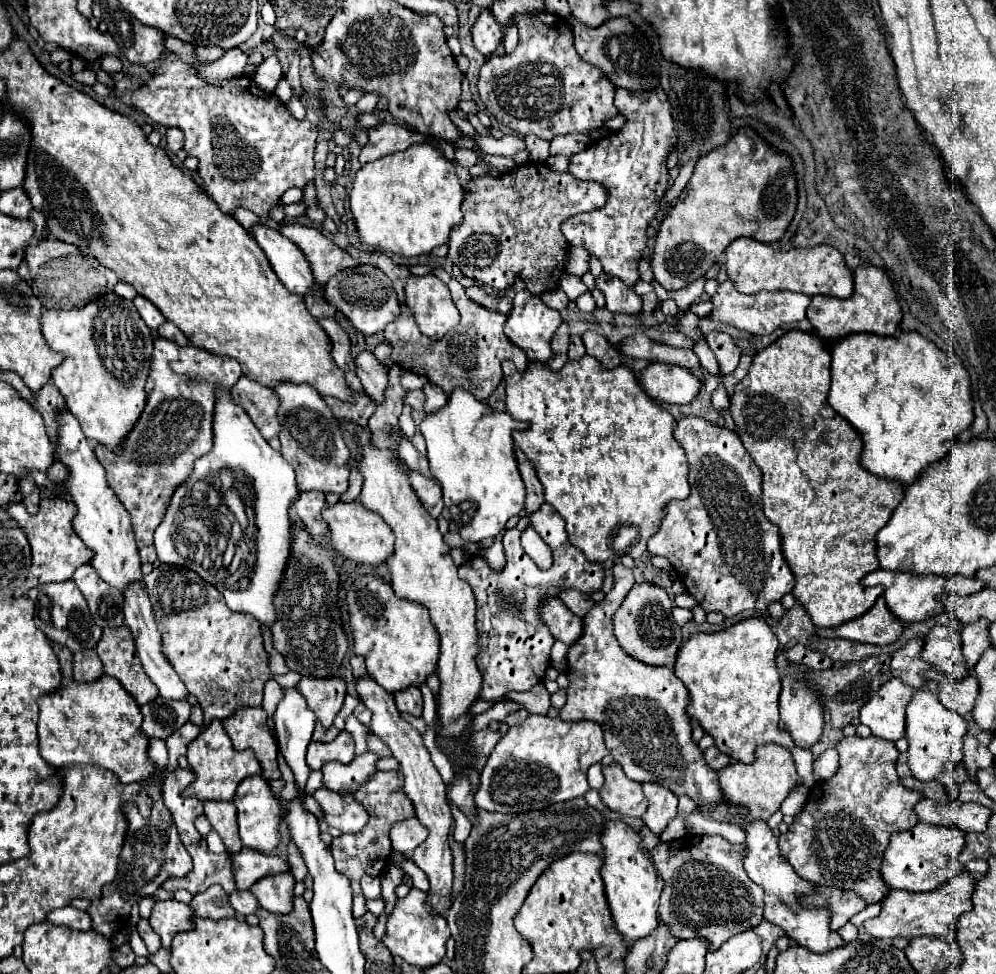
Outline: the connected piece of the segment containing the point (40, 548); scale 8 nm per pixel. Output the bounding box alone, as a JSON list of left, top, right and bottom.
[7,496,93,590]

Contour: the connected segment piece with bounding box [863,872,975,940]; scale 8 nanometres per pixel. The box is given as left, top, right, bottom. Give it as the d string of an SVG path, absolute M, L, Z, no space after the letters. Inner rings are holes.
M961 872L959 876L951 878L949 882L941 884L933 892L905 892L905 890L891 890L885 900L881 902L881 914L867 920L863 924L863 930L879 940L893 940L893 938L919 938L919 936L935 936L935 938L947 938L947 934L955 929L959 916L967 910L971 910L971 894L973 894L973 878L969 878L967 872Z

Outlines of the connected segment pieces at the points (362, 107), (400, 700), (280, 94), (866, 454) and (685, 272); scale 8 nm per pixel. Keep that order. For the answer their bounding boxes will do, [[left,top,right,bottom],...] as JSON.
[[355,94,379,112],[393,686,423,716],[275,76,291,104],[829,332,973,486],[651,128,797,290]]

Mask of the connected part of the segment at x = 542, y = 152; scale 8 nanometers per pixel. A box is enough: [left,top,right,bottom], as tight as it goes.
[525,136,549,162]

